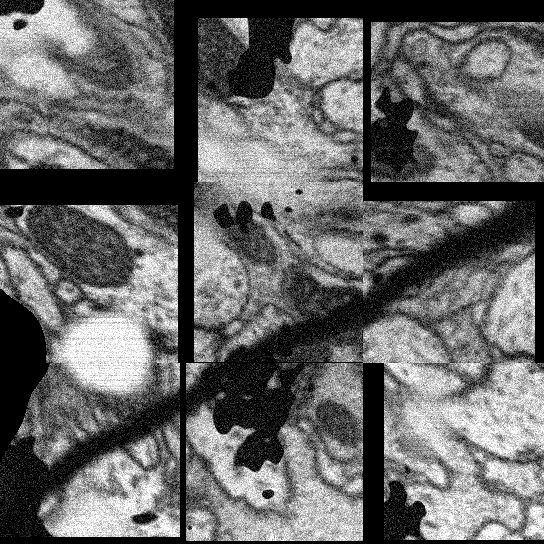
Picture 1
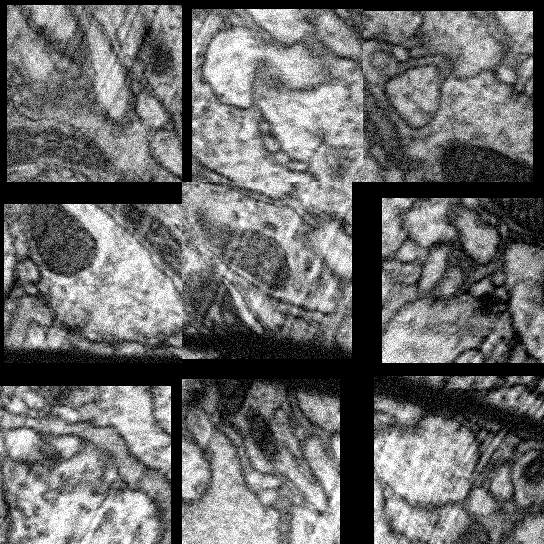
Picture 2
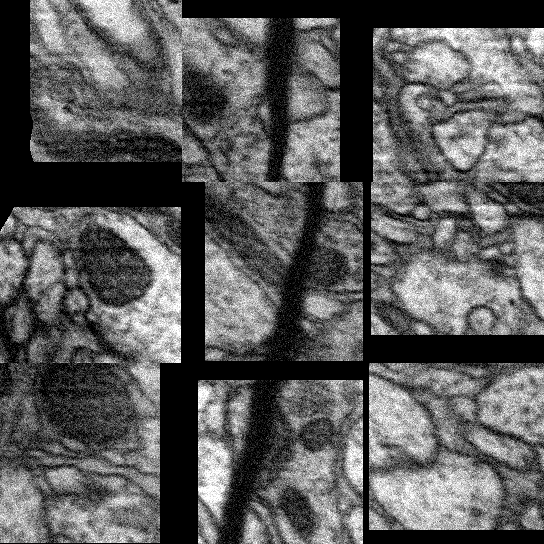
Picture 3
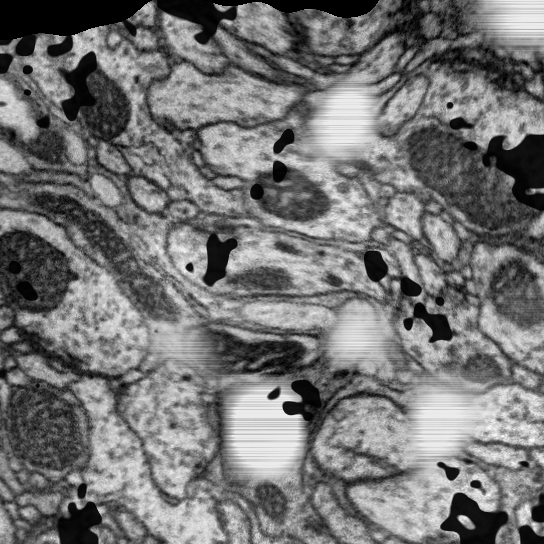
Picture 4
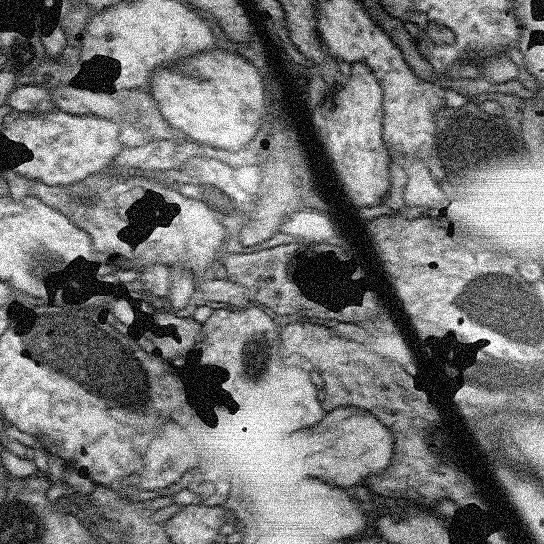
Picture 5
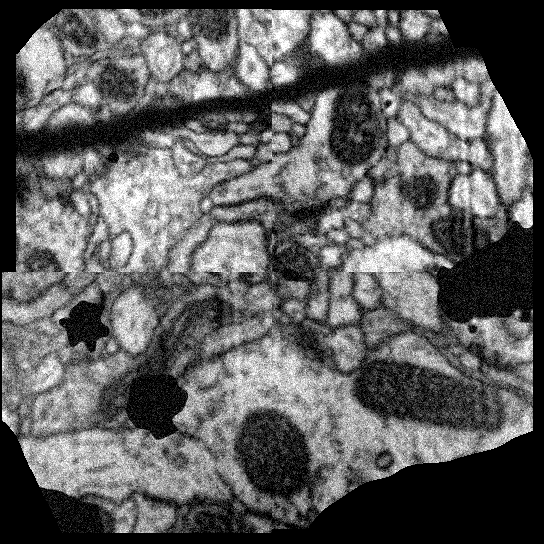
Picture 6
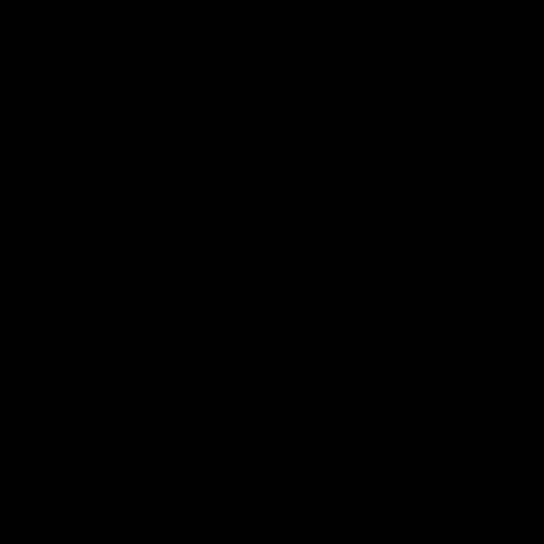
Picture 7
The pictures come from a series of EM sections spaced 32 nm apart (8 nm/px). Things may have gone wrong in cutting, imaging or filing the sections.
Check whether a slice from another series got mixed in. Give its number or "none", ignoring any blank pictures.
6

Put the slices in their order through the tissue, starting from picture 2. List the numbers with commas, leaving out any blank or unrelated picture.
2, 3, 5, 4, 1

